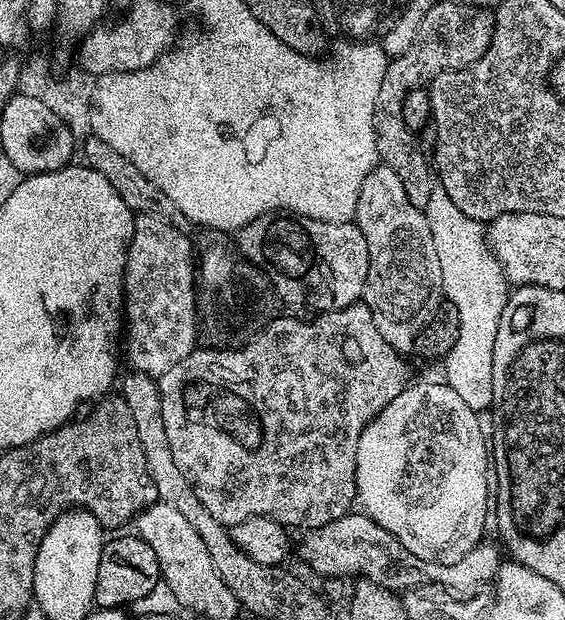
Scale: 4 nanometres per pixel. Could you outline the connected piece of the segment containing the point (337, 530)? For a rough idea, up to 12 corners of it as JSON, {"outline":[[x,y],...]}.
{"outline":[[362,511],[303,532],[299,559],[322,577],[391,591],[493,582],[504,560],[480,543],[426,562]]}

